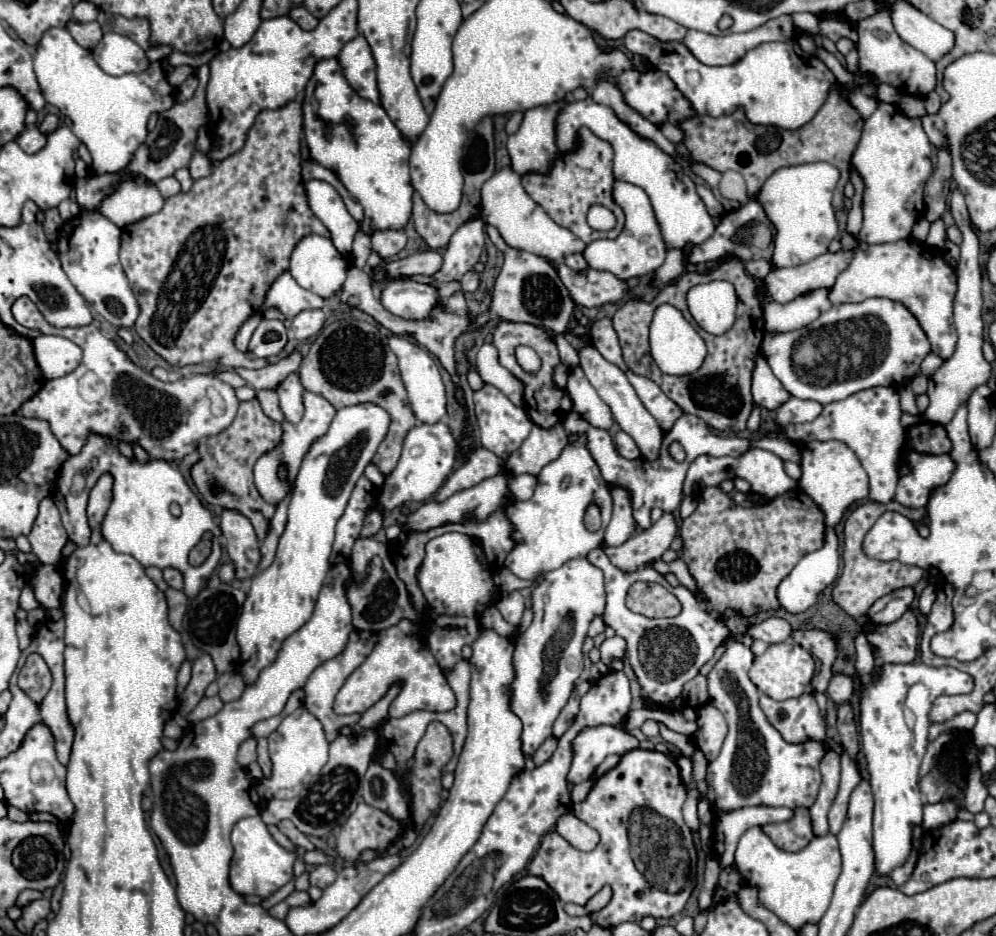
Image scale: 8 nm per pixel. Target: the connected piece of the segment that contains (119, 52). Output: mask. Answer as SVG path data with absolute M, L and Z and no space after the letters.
M103 34L101 42L93 50L95 62L113 76L121 76L133 70L145 70L149 64L141 46L137 46L131 38L121 34Z

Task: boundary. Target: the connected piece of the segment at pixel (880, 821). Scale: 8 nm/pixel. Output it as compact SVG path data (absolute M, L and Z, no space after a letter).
M885 664L879 674L871 678L869 684L863 684L859 696L859 730L861 744L867 758L869 782L875 796L875 814L873 814L873 848L875 848L875 866L877 874L889 874L905 858L911 850L911 832L917 824L921 824L923 816L923 798L919 790L919 766L927 748L927 730L929 730L929 710L933 700L939 694L967 694L973 690L973 678L955 668L931 668L925 664Z

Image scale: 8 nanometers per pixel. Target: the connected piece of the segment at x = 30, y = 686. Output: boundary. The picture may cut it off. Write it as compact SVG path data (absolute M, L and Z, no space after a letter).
M39 654L27 656L27 662L23 664L23 668L19 672L19 686L35 702L41 702L41 698L49 692L51 672Z

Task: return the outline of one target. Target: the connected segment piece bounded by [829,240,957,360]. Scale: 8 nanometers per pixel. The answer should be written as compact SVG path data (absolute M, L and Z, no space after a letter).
M913 240L859 246L847 270L843 270L829 292L833 304L863 302L867 298L889 298L903 304L919 322L931 342L931 352L943 360L953 356L957 330L953 326L953 298L957 292L955 270L931 248Z

